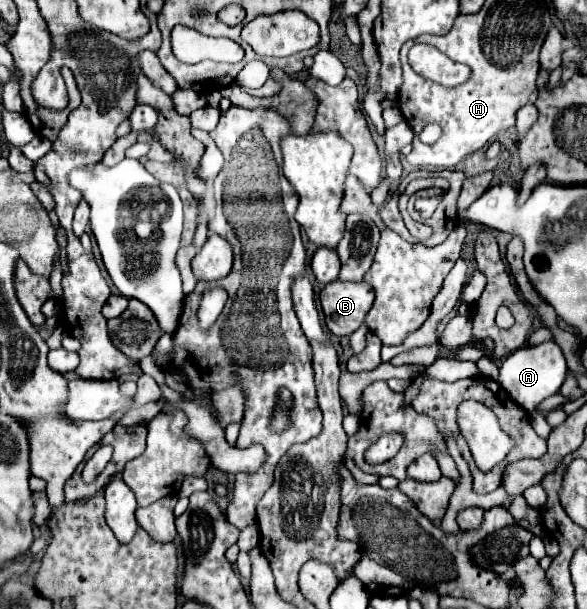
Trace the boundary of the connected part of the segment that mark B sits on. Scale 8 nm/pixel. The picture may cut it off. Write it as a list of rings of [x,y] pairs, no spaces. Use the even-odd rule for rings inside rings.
[[[335,279],[321,289],[319,301],[329,331],[339,337],[351,335],[363,325],[373,305],[373,287],[365,281],[351,283]]]

